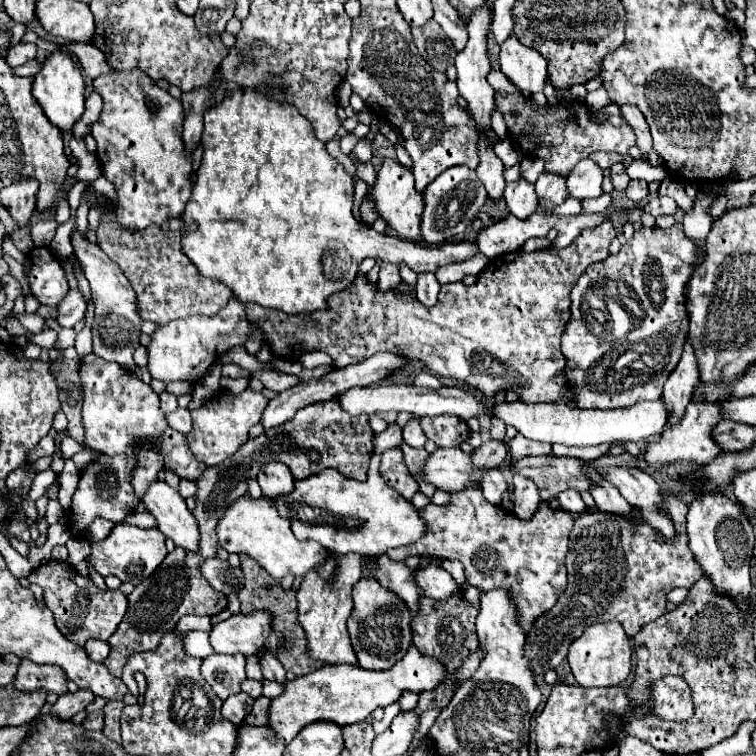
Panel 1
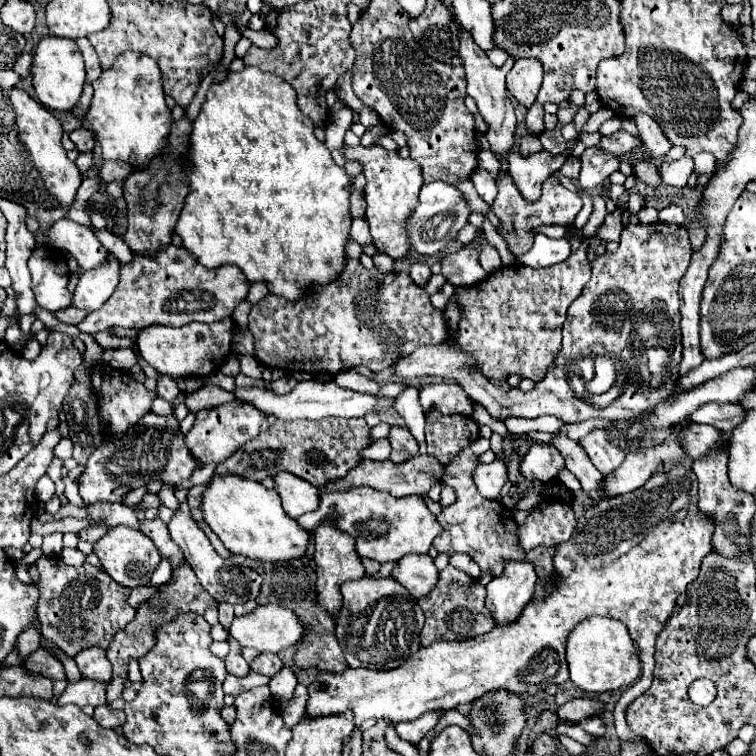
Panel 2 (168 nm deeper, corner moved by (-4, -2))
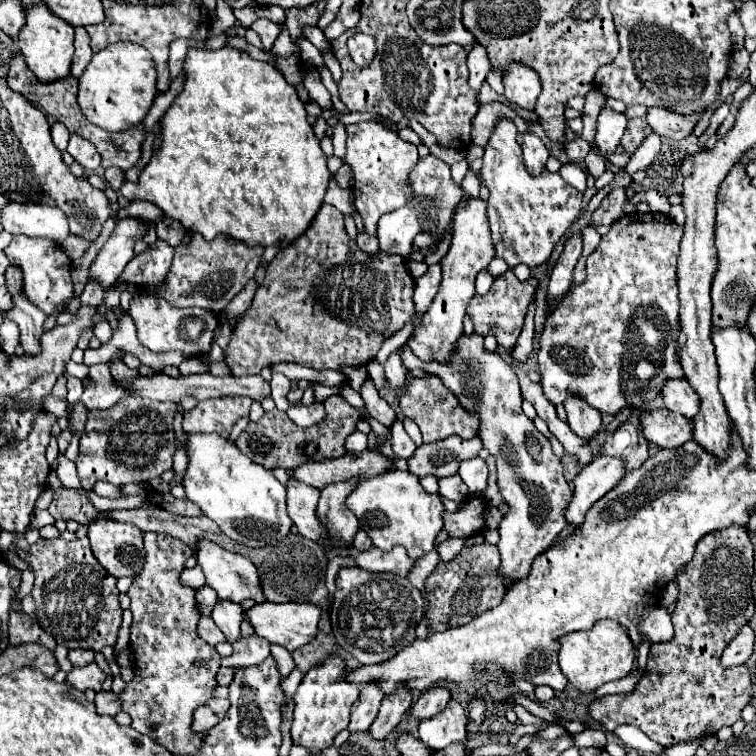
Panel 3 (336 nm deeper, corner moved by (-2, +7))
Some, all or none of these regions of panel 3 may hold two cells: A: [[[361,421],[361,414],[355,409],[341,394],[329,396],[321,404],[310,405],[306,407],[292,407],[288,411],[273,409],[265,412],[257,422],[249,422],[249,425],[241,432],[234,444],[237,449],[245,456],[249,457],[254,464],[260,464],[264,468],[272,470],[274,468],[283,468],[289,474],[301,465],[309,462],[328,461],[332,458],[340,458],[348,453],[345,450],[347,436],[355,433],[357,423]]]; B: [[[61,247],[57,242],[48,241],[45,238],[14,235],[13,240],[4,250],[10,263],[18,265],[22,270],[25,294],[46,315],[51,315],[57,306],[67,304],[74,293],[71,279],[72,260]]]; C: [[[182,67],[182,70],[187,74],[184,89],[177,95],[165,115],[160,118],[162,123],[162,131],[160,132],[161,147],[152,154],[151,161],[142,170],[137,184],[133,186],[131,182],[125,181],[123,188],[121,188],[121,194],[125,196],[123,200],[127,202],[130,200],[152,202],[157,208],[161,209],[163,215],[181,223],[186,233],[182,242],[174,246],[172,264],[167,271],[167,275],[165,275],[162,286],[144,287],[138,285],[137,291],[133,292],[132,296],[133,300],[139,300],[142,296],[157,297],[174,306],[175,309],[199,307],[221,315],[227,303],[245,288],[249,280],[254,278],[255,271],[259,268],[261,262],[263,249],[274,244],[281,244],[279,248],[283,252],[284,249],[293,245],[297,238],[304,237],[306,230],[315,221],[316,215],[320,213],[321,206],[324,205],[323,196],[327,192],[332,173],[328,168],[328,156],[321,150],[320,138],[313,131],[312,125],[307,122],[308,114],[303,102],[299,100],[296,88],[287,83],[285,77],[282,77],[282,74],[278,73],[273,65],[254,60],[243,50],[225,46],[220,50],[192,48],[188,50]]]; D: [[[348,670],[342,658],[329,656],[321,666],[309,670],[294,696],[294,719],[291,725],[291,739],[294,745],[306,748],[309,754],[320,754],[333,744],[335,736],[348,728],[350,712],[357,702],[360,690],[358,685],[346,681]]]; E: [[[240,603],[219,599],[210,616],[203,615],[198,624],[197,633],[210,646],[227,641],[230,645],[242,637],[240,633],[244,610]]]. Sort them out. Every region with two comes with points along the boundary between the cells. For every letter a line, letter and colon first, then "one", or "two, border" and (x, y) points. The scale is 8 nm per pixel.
A: two, border (322, 403), (324, 409), (323, 416), (312, 425), (296, 425), (288, 417), (287, 412)
B: one
C: two, border (186, 231), (197, 232), (206, 240), (223, 236), (247, 247), (262, 249)
D: one
E: two, border (210, 615), (218, 628), (226, 640)

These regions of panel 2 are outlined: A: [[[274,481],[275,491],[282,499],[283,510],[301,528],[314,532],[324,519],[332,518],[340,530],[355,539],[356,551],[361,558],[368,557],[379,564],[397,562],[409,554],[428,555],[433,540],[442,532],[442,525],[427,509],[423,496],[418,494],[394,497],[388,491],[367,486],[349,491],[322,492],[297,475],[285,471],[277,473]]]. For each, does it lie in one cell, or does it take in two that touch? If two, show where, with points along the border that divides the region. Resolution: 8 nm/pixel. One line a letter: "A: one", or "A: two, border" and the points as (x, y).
A: two, border (322, 492), (319, 495), (318, 506), (314, 510), (302, 514), (298, 521)

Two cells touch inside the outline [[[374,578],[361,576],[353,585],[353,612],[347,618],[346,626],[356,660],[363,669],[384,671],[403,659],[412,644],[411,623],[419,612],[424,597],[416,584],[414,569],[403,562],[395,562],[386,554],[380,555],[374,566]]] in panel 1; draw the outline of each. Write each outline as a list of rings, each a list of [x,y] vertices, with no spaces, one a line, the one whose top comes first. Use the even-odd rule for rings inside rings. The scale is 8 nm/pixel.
[[[386,554],[380,555],[374,566],[374,579],[379,581],[384,589],[391,590],[409,609],[412,617],[419,612],[419,605],[424,597],[419,584],[416,584],[414,569],[403,562],[395,562]]]
[[[361,576],[360,581],[353,585],[352,599],[353,612],[347,618],[346,626],[359,666],[373,671],[391,669],[395,662],[403,659],[412,644],[413,617],[409,609],[395,593],[367,576]]]

